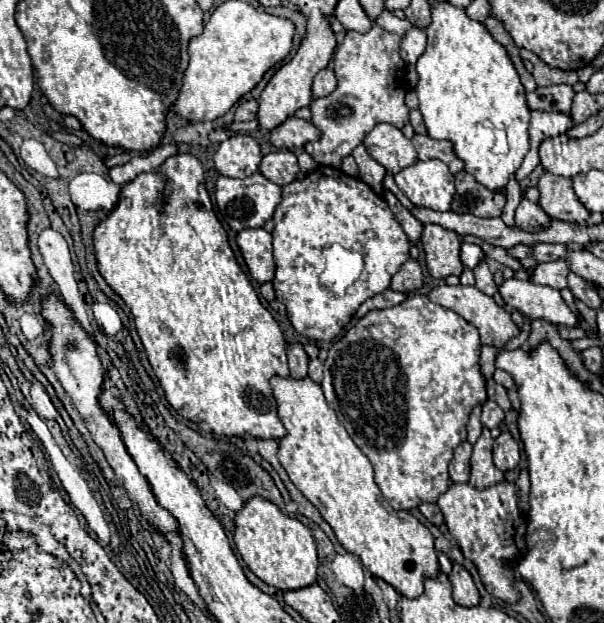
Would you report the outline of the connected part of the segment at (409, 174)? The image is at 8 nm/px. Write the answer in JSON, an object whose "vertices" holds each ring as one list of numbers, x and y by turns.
{"vertices":[[440,159,416,161,394,175,400,191,418,207,448,211,454,195,454,175]]}

